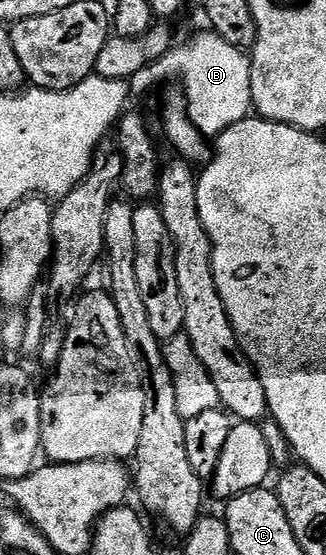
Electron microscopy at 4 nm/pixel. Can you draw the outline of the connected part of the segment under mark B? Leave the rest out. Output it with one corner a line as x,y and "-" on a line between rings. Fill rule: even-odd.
205,29
182,45
177,44
156,62
134,74
129,82
129,92
142,95
148,89
168,77
182,75
182,92
187,99
191,121
207,138
215,138
234,123
247,120
251,114
250,91
251,58
245,50
234,47
211,29

